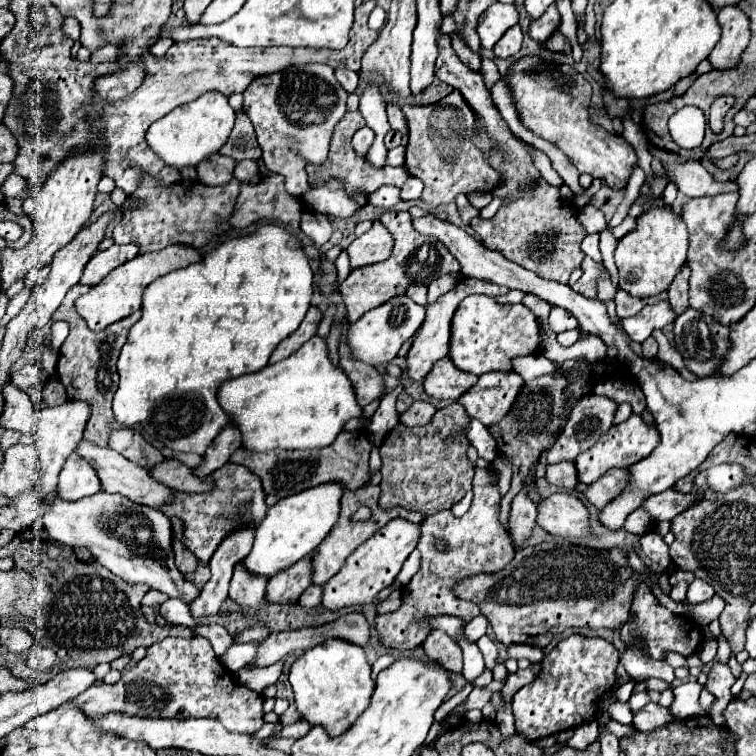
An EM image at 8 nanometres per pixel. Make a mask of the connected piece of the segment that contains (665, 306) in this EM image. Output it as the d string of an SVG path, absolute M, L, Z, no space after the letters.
M663 301L651 307L643 307L635 317L621 319L621 327L631 337L631 341L643 343L653 333L653 329L663 329L665 325L673 323L675 317L677 315L671 311L671 305Z

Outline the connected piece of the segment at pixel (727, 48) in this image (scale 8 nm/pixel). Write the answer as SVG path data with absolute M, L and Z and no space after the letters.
M729 5L717 11L717 21L721 39L707 59L713 69L725 71L739 65L741 55L749 45L749 19L737 5Z

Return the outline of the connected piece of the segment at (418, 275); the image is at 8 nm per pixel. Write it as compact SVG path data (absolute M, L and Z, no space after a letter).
M385 211L377 217L377 221L387 227L387 231L393 235L393 253L387 261L367 265L361 269L353 269L349 277L339 285L339 291L343 295L345 307L347 307L347 321L355 323L363 313L367 313L373 307L383 305L395 295L405 293L407 285L429 285L429 281L437 279L445 273L459 273L459 261L449 253L449 249L433 237L421 235L413 229L413 219L407 211Z

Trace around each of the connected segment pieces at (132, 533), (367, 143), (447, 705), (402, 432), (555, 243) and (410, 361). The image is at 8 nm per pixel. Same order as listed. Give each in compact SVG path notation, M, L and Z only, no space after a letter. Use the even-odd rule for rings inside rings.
M105 491L85 497L83 501L63 501L55 495L51 509L43 515L43 525L55 541L69 547L87 547L97 563L129 583L145 583L185 603L191 603L201 593L201 589L185 581L173 565L171 525L159 509L137 505L121 495Z
M369 127L359 129L359 131L355 133L355 137L353 137L353 149L355 149L355 153L357 153L359 157L365 157L367 151L369 151L369 147L371 147L371 143L373 143L373 139L375 139L373 129L369 129Z
M467 682L463 689L458 692L456 695L451 697L449 700L444 702L435 712L434 720L436 722L441 721L444 717L448 715L448 713L454 709L461 702L465 701L468 697L469 693L473 689L473 685L470 682Z
M451 403L439 409L431 423L425 427L405 427L395 425L383 445L381 445L381 509L405 507L409 511L419 511L423 515L437 513L439 509L451 509L457 501L471 491L473 465L467 459L469 441L465 437L465 427L469 425L469 415L463 405Z
M447 35L439 37L439 57L435 63L435 75L453 89L457 89L467 101L467 105L471 105L477 125L473 141L475 145L479 145L479 149L483 149L483 155L487 157L489 165L503 177L503 181L499 181L499 189L495 189L493 193L493 197L503 197L503 207L499 207L497 215L491 221L475 219L477 223L471 223L475 233L481 237L481 243L491 251L499 251L505 259L523 265L525 269L531 269L543 279L567 283L571 271L581 267L581 261L585 257L579 245L587 231L577 221L579 209L573 203L563 203L559 189L551 187L541 177L523 141L519 141L511 133L511 129L507 129L507 123L497 113L497 107L493 105L491 95L483 83L483 75L467 69L467 65L459 61ZM527 185L533 185L535 191L527 193Z
M459 279L457 285L447 291L445 295L441 295L435 303L427 303L425 309L427 309L427 315L425 315L425 321L423 325L419 327L413 343L411 343L411 349L407 353L407 365L405 365L405 373L407 377L411 377L413 381L423 381L425 375L431 371L433 363L447 357L449 353L449 335L451 335L451 317L457 309L457 305L467 297L467 295L473 295L473 293L483 293L483 295L503 295L507 293L509 289L507 287L499 287L495 283L487 283L487 281L475 281L475 279Z

